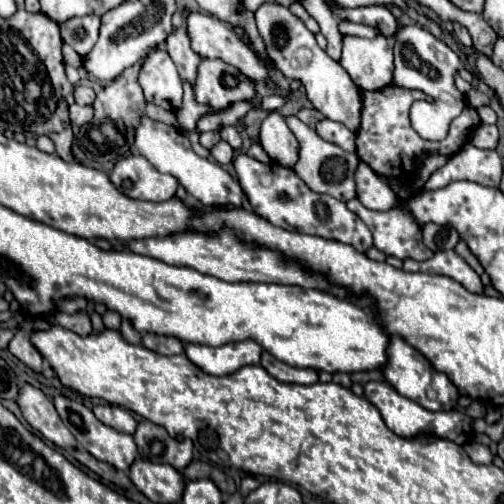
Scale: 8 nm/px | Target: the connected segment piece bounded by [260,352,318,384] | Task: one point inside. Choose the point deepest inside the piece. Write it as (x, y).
(274, 367)

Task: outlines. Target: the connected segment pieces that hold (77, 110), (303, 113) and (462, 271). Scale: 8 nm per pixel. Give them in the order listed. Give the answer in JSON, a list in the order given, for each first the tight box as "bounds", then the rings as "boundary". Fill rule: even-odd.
[{"bounds":[70,104,92,126],"boundary":[[[72,104],[70,106],[70,122],[76,124],[76,126],[82,126],[82,124],[90,124],[92,122],[92,106],[78,106],[78,104]]]},{"bounds":[296,108,324,126],"boundary":[[[302,108],[296,116],[298,116],[304,124],[308,124],[308,126],[314,126],[316,122],[320,122],[320,120],[324,118],[316,108]]]},{"bounds":[404,250,484,294],"boundary":[[[440,250],[432,258],[424,262],[416,260],[404,260],[404,270],[408,272],[428,272],[428,274],[442,274],[450,276],[456,282],[460,282],[468,292],[480,294],[484,290],[484,284],[480,276],[454,252],[454,250]]]}]

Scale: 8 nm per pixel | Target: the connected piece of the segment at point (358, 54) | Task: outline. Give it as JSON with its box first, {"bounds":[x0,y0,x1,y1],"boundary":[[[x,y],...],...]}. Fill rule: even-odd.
{"bounds":[340,34,392,90],"boundary":[[[382,34],[372,40],[344,36],[340,64],[362,90],[380,90],[392,82],[392,48]]]}

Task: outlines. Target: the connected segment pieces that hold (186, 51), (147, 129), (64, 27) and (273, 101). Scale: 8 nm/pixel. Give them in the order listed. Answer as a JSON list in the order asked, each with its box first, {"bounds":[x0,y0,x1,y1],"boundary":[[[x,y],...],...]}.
[{"bounds":[166,26,202,86],"boundary":[[[184,26],[168,36],[166,50],[168,50],[170,58],[176,64],[180,78],[194,86],[194,82],[196,82],[196,68],[198,68],[202,58],[190,48],[190,38],[188,38]]]},{"bounds":[134,116,246,208],"boundary":[[[142,116],[142,122],[140,126],[136,128],[136,140],[134,140],[134,146],[138,148],[138,152],[160,172],[166,172],[166,174],[172,174],[176,176],[176,180],[186,188],[186,192],[190,196],[194,196],[200,204],[204,206],[230,206],[230,208],[236,208],[236,206],[244,206],[246,202],[246,196],[238,184],[238,180],[234,180],[220,164],[214,164],[206,158],[200,158],[192,148],[190,148],[190,140],[174,130],[172,126],[168,124],[162,124],[162,122],[156,122],[156,120],[150,120],[148,116]]]},{"bounds":[60,14,100,56],"boundary":[[[94,14],[80,16],[80,18],[68,18],[64,24],[60,24],[62,40],[68,46],[72,46],[80,56],[86,56],[96,44],[98,28],[100,28],[100,18]]]},{"bounds":[261,95,285,111],"boundary":[[[270,95],[262,99],[261,108],[264,111],[275,111],[281,108],[285,104],[285,97],[282,95]]]}]

